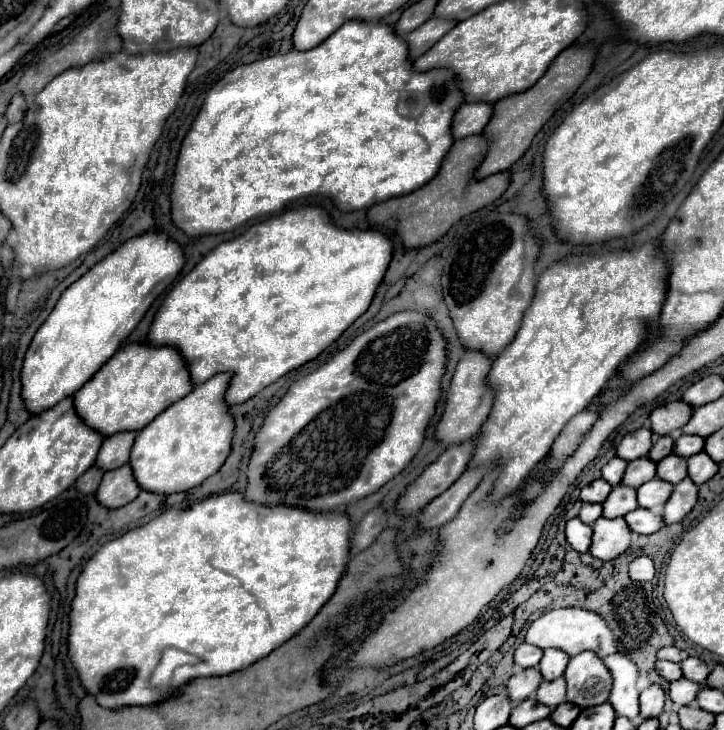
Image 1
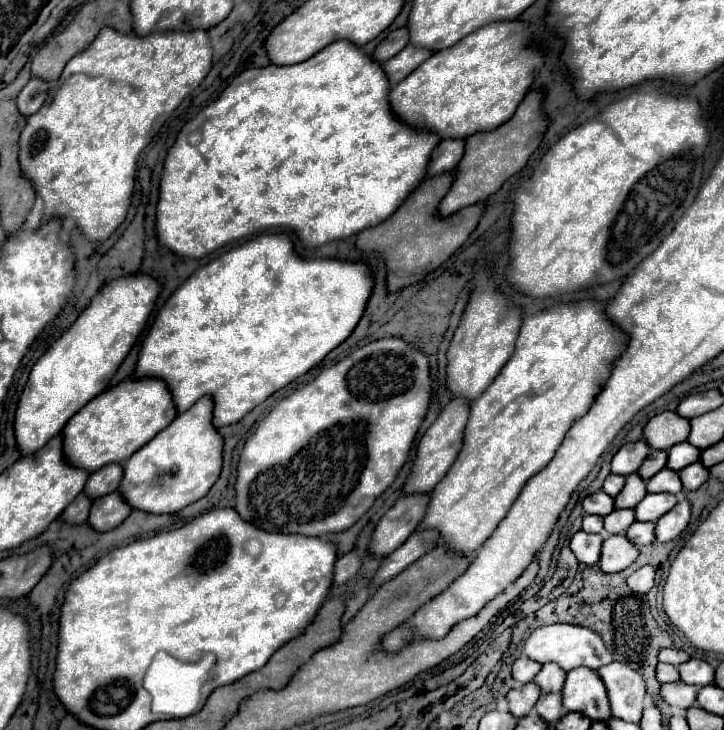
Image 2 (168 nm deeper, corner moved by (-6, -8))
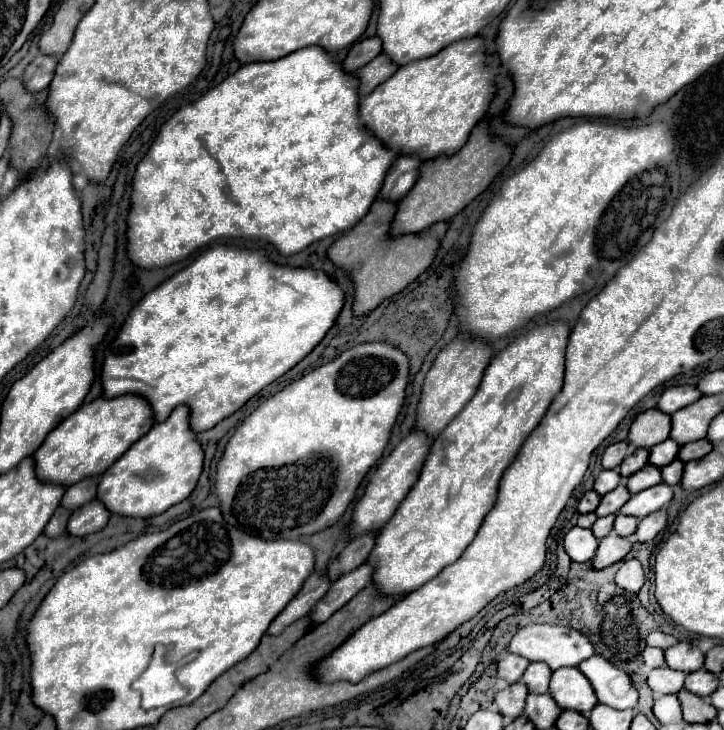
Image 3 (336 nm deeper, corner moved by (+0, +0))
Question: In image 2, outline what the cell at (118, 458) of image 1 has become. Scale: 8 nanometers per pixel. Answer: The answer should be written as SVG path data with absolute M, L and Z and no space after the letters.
M118 462L106 464L100 470L96 470L96 472L90 474L90 478L88 478L86 486L84 486L84 492L90 498L100 498L104 494L110 494L110 492L118 490L122 474L124 474L122 464L118 464Z

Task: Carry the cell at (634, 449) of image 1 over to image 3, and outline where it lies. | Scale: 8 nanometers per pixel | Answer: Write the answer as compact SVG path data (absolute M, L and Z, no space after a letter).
M628 442L610 444L602 454L602 468L616 468L628 454Z

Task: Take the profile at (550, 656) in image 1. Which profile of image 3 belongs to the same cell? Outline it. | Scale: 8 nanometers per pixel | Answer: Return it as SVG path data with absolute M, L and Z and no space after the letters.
M532 662L532 664L526 668L526 672L524 672L524 676L522 676L522 682L528 686L530 692L542 694L542 692L548 692L550 676L552 676L552 670L550 670L546 664L542 664L542 662Z

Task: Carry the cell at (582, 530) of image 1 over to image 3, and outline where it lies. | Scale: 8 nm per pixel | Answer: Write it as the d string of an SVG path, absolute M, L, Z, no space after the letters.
M574 526L566 536L564 536L564 548L566 554L570 556L572 562L588 562L596 554L598 540L594 538L592 530L582 530Z

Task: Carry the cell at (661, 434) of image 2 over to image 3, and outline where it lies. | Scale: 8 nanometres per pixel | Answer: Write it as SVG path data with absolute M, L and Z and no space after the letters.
M652 408L636 416L628 432L628 444L650 450L652 446L664 442L668 434L670 434L670 416L660 412L658 408Z

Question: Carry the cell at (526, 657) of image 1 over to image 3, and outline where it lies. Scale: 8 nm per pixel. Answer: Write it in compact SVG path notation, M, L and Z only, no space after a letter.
M506 654L506 656L498 662L496 676L502 678L502 680L506 680L508 684L514 684L514 682L518 682L518 680L522 678L522 674L524 674L524 670L526 670L528 664L530 664L530 662L528 662L526 658L522 658L522 656Z

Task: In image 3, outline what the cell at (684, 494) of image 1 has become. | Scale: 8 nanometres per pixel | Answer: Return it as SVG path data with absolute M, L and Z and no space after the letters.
M662 508L662 510L658 510L658 512L654 512L654 514L650 514L638 522L634 538L638 542L650 542L650 540L654 540L654 536L660 530L664 530L664 526L666 526L666 510Z

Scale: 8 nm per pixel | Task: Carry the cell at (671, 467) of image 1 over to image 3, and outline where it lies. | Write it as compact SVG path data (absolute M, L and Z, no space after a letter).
M646 464L646 468L638 470L634 476L628 476L626 478L626 488L630 494L636 494L636 492L642 492L650 486L656 486L662 482L662 476L660 476L660 468L652 466L652 464Z

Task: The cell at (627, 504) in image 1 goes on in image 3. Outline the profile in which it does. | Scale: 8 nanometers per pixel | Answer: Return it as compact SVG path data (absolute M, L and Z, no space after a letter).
M604 516L604 518L598 518L592 526L592 532L594 536L600 540L604 536L608 536L612 532L612 524L614 524L614 516Z

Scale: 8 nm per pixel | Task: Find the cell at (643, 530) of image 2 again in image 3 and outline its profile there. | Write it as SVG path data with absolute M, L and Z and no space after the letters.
M616 514L616 520L614 520L614 532L616 532L618 536L632 538L632 532L636 530L636 524L638 524L638 520L636 520L634 516Z

